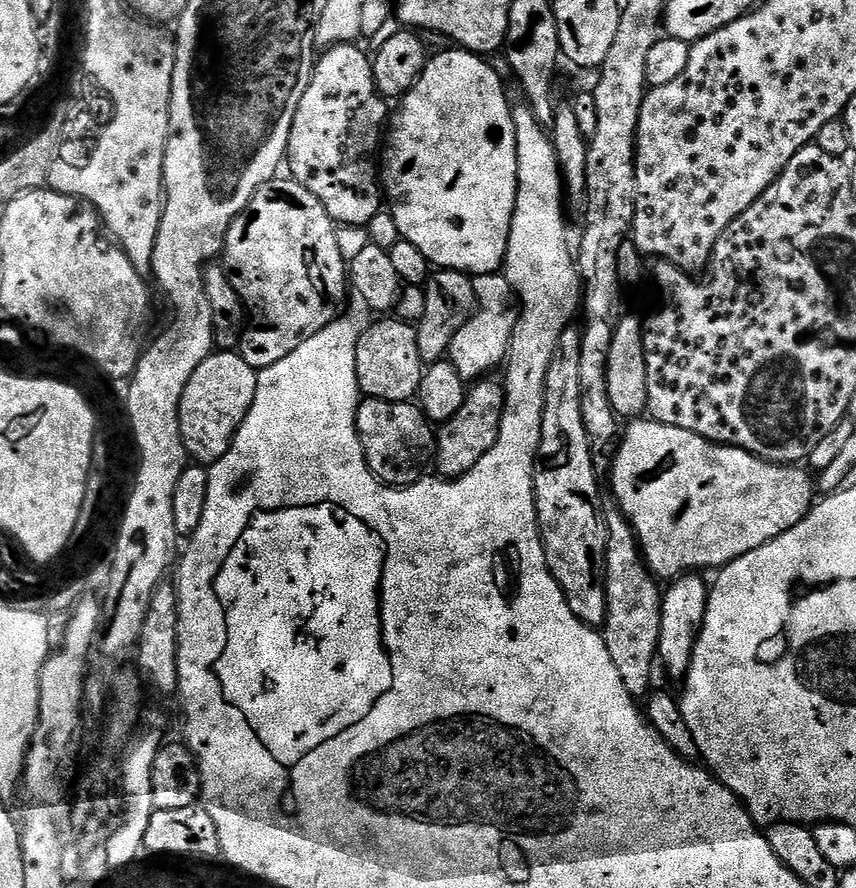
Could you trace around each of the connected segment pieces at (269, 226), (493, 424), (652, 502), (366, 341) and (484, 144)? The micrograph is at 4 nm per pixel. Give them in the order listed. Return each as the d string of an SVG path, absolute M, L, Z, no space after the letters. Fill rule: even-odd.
M277 178L271 180L266 186L262 186L258 190L258 194L254 194L254 198L246 206L246 210L242 214L238 214L238 218L234 218L234 222L224 239L222 264L234 290L238 290L244 306L248 310L248 327L244 329L244 337L240 340L238 354L250 367L259 370L274 366L274 362L282 362L282 358L286 358L286 354L294 354L294 350L298 350L298 346L302 346L302 342L306 342L310 338L314 338L314 334L326 330L326 326L335 322L344 311L350 295L350 272L346 267L342 250L338 246L336 229L337 225L333 221L332 214L326 210L322 201L314 194L310 194L310 190L306 186L302 186L299 180L291 178L285 178L285 180Z
M484 378L479 382L473 383L468 390L468 396L464 400L462 410L458 410L458 414L454 414L454 418L447 420L439 429L436 437L436 454L434 457L434 468L437 468L439 475L444 478L455 478L464 476L478 462L478 458L482 458L482 454L486 454L498 442L498 434L500 433L500 423L502 422L502 414L504 413L504 385L497 382L495 384L492 378Z
M636 418L629 424L632 425L625 432L623 429L622 439L619 441L610 461L612 492L616 495L614 504L631 522L632 529L636 532L636 538L640 541L640 551L644 554L644 562L648 565L648 571L656 577L657 581L671 582L677 576L687 576L704 570L700 568L719 570L725 564L742 558L742 554L750 554L750 550L758 550L758 546L766 546L766 542L786 534L786 530L798 526L798 522L805 520L812 510L814 501L817 499L818 492L814 487L813 477L811 475L808 477L803 472L803 467L791 464L772 464L770 461L758 458L741 448L729 448L713 444L711 440L702 438L690 430L678 430L678 426L659 424L659 422L651 418Z
M380 318L359 333L356 373L358 386L365 397L390 402L411 401L420 391L420 380L425 371L426 365L418 354L418 338L413 325L395 318Z
M452 50L456 52L440 52L431 57L428 61L428 65L425 66L424 72L418 78L418 82L409 92L404 93L402 99L399 101L400 109L395 109L394 115L391 117L390 125L392 124L392 129L387 129L386 139L382 144L382 161L384 160L384 176L382 172L382 192L388 200L392 203L390 207L390 213L397 224L397 230L400 231L399 239L401 241L408 241L413 247L417 249L428 260L429 265L435 266L437 269L443 270L449 268L455 272L466 272L471 274L473 277L477 276L487 276L489 274L496 274L501 271L504 267L504 257L508 254L508 239L512 233L512 219L514 218L514 210L516 209L516 195L518 194L518 146L516 145L516 127L514 126L514 118L512 117L513 105L508 104L508 92L504 89L505 81L493 70L491 63L483 55L470 52L467 50Z

